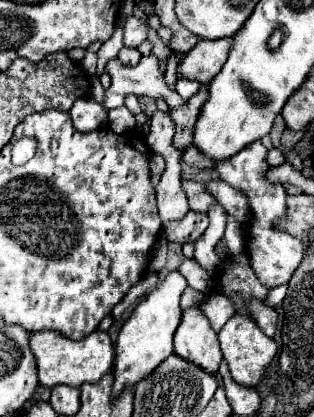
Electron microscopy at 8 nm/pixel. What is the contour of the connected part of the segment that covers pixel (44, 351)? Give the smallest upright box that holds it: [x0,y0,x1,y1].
[30,330,114,386]

